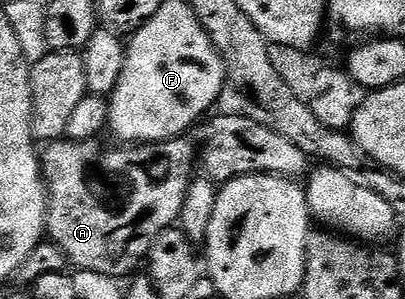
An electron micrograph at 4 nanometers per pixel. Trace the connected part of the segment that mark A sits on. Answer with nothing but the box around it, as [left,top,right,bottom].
[40,138,195,278]

